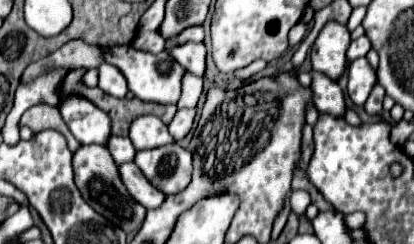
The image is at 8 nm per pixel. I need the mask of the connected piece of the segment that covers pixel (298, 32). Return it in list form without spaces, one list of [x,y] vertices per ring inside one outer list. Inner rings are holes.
[[[299,22],[290,30],[288,34],[290,47],[295,47],[296,45],[299,45],[301,43],[301,41],[307,34],[307,29],[308,25],[306,23]]]

